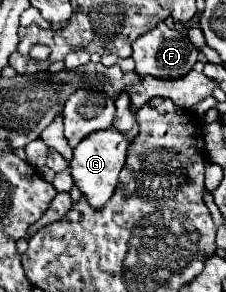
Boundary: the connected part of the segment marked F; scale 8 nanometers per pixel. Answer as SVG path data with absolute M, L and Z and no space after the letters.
M159 23L155 29L151 29L149 33L141 35L135 43L133 43L133 59L137 63L135 73L139 77L159 77L159 79L177 79L183 77L185 73L191 71L193 63L197 61L197 49L189 43L187 37L183 37L179 31L169 29L165 23Z

